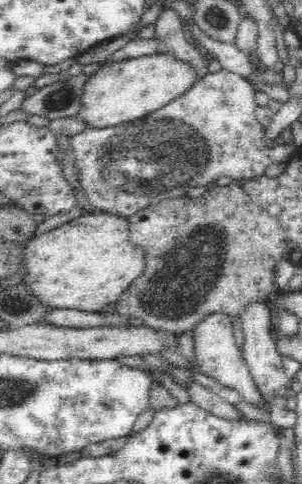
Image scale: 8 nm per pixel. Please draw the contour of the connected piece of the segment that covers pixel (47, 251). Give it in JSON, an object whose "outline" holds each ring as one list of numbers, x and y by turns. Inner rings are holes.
{"outline":[[109,212,81,213,80,217,71,218,49,232,37,234,26,243,19,260,25,270,22,283,41,303,50,308,86,312,100,312,105,305,115,302,145,269,145,252,143,248,131,244,127,218]]}

